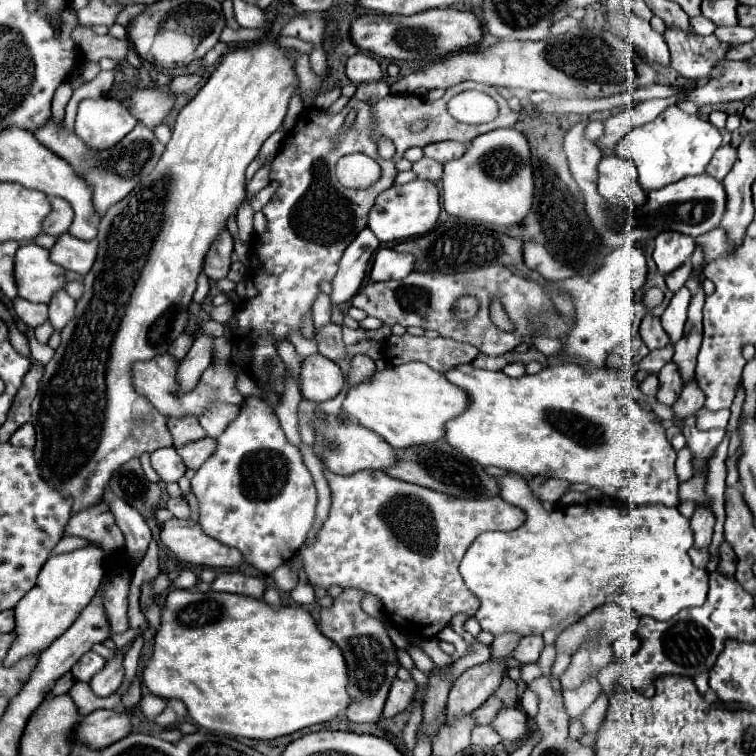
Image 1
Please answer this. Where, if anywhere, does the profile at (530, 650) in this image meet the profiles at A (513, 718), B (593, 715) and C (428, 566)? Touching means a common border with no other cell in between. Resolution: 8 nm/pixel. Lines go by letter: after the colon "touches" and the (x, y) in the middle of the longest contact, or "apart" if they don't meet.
A: apart
B: apart
C: apart

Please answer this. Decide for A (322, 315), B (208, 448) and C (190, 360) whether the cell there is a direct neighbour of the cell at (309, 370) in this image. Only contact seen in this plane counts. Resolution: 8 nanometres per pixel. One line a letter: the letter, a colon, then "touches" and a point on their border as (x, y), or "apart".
A: apart
B: apart
C: apart

